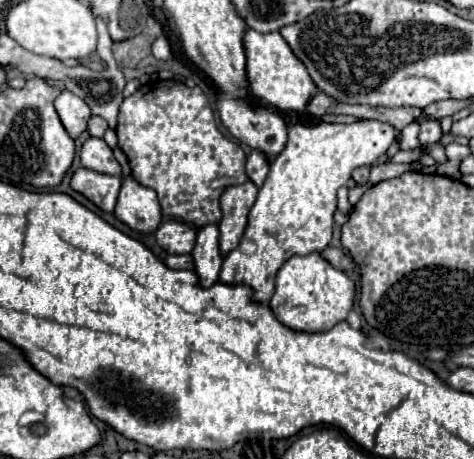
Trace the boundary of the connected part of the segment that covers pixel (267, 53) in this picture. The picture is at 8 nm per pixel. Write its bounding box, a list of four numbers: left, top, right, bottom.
[244,28,316,110]

